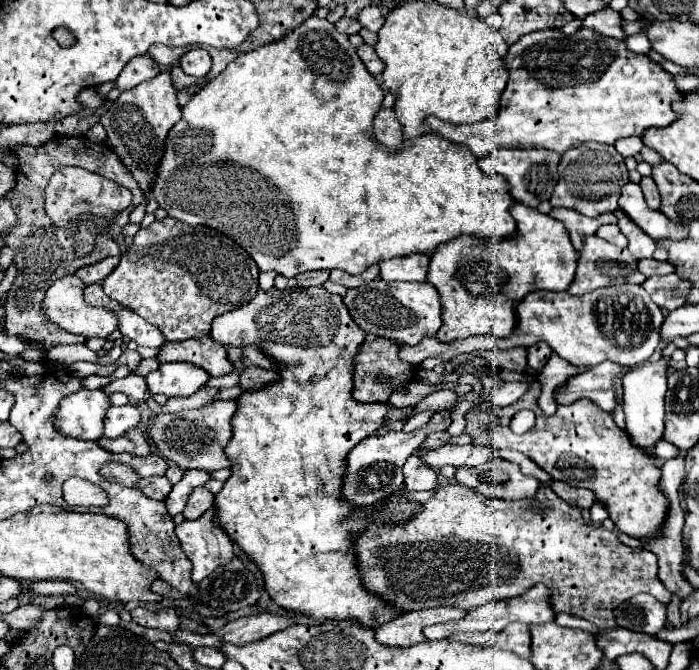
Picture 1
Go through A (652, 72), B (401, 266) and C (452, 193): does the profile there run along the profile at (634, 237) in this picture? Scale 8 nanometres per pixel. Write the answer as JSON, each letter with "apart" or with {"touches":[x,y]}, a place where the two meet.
{"A":"apart","B":"apart","C":"apart"}

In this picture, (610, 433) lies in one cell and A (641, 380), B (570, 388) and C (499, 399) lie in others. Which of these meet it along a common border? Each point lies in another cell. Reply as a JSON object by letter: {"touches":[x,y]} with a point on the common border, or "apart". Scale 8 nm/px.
{"A":{"touches":[637,446]},"B":{"touches":[587,398]},"C":{"touches":[525,393]}}

